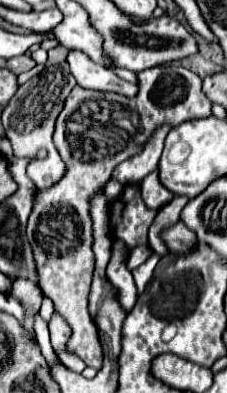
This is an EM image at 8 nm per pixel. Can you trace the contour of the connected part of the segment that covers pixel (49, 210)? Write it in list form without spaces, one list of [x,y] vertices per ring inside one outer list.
[[[161,65],[145,69],[137,73],[137,81],[137,97],[89,91],[79,85],[71,91],[53,135],[59,155],[69,165],[69,171],[51,189],[37,191],[35,209],[27,227],[41,275],[43,295],[53,299],[55,311],[59,311],[73,327],[69,349],[93,369],[101,367],[103,351],[97,325],[89,315],[89,291],[95,268],[89,199],[111,179],[111,171],[121,161],[141,151],[157,127],[163,123],[179,125],[189,119],[211,115],[211,101],[201,91],[201,77],[185,67]]]

